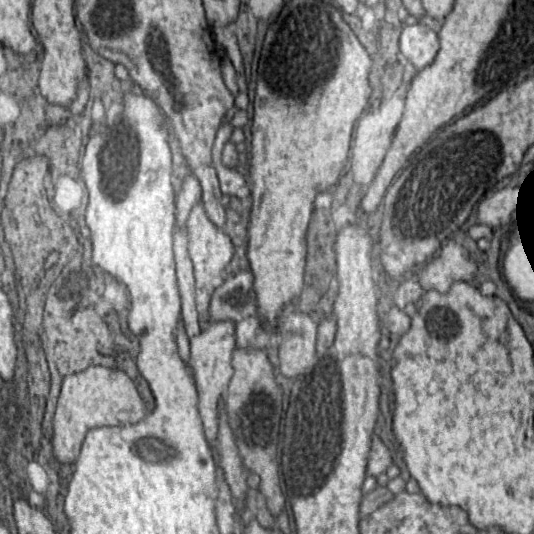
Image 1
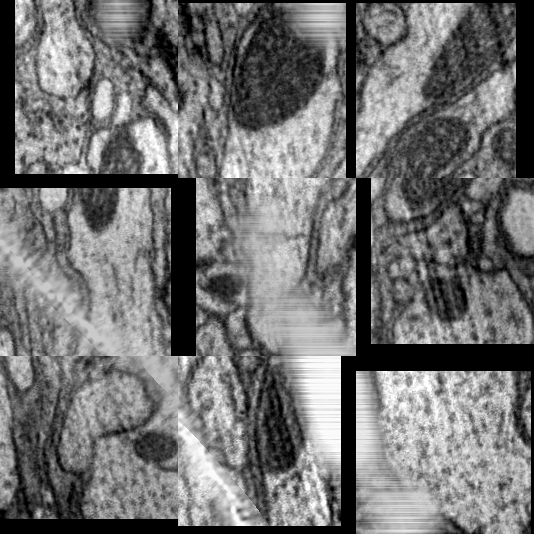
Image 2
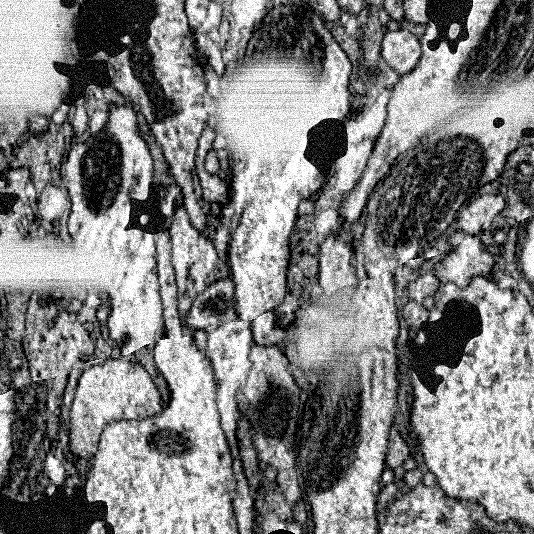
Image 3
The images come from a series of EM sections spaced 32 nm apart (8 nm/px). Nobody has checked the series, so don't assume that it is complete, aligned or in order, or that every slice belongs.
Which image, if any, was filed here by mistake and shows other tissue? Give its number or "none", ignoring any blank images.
none

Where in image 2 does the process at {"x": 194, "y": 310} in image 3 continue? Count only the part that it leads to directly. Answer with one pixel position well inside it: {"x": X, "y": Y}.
{"x": 221, "y": 288}

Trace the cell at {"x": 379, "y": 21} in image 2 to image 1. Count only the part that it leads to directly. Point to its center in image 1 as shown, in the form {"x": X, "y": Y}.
{"x": 419, "y": 45}

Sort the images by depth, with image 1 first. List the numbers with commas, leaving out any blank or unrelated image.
1, 3, 2

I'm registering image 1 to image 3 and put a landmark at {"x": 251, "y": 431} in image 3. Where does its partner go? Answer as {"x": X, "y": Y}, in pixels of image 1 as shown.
{"x": 233, "y": 438}

